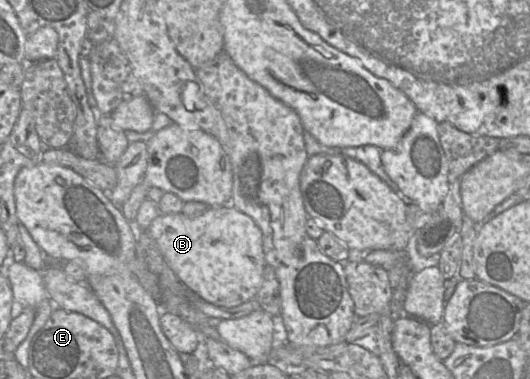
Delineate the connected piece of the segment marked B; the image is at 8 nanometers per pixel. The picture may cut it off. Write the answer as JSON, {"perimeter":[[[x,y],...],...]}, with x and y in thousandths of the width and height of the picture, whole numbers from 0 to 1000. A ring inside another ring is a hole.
{"perimeter":[[[442,544],[394,546],[370,573],[343,562],[304,565],[285,586],[279,612],[338,739],[375,786],[404,807],[451,807],[475,792],[492,757],[502,704],[494,609],[472,570]]]}

